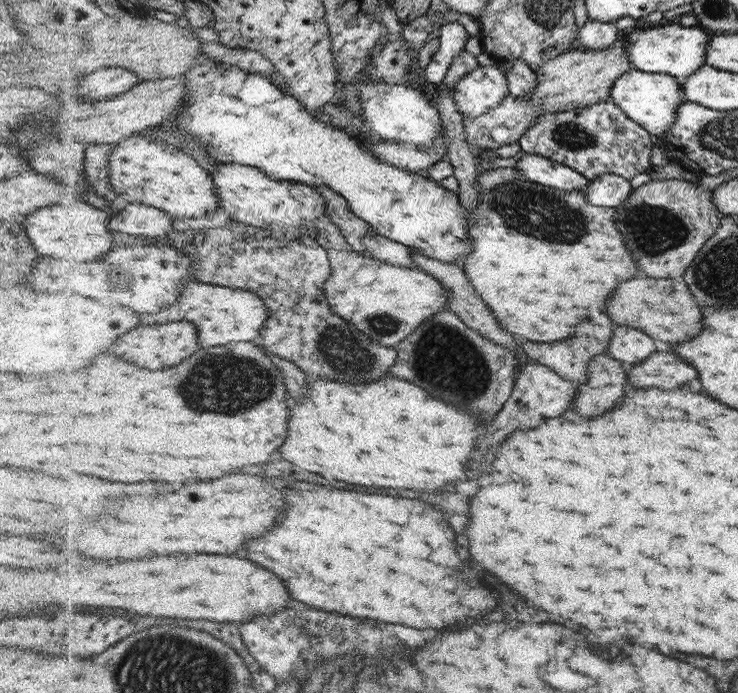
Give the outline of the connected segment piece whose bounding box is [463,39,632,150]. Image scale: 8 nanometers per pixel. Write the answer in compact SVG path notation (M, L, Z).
M616 40L606 50L576 50L566 51L553 59L550 59L538 67L538 84L534 91L527 96L511 95L500 101L500 106L478 117L463 117L464 136L471 148L497 149L506 144L517 142L527 132L534 120L542 114L552 112L565 112L606 102L612 96L612 83L620 75L630 71L632 64L628 62L626 42Z

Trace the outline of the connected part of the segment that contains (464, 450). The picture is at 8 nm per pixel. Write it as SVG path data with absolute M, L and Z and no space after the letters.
M310 376L308 380L308 396L302 402L290 402L290 436L284 448L280 448L282 456L292 464L324 478L340 482L346 480L348 484L362 486L424 490L442 488L446 482L455 482L457 492L470 497L480 490L481 477L469 480L466 462L474 452L474 442L480 438L484 428L478 426L468 412L448 406L446 402L432 398L426 390L398 378L382 378L368 384L344 384L318 376Z

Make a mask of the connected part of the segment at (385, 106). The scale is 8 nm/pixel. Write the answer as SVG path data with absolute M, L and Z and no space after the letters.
M364 83L360 89L360 112L364 124L382 139L432 147L438 146L440 135L445 136L446 128L440 112L426 98L424 88L420 86Z

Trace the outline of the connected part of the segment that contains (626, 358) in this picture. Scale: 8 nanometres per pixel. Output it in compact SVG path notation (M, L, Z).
M616 326L612 332L612 338L610 338L610 346L605 354L625 365L633 365L644 361L654 351L656 351L654 340L650 336L646 336L644 332L634 330L634 328Z

